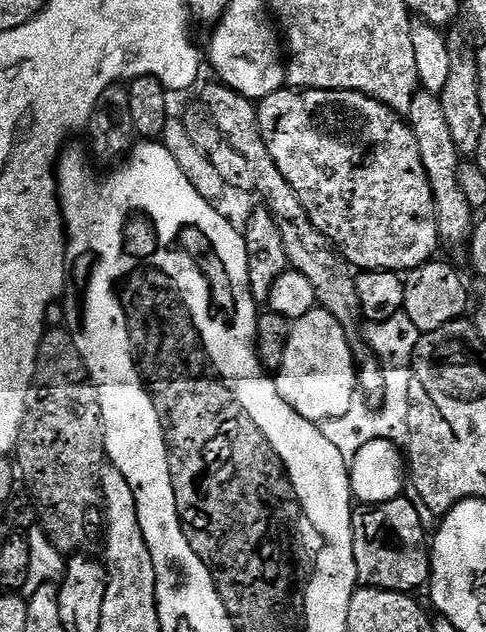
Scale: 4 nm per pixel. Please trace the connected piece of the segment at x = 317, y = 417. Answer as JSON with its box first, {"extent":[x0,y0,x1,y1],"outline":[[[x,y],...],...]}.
{"extent":[276,306,358,425],"outline":[[[315,306],[313,311],[304,313],[304,317],[293,320],[290,324],[288,349],[284,349],[284,365],[276,373],[276,382],[280,389],[280,397],[300,413],[308,421],[319,425],[327,423],[330,419],[339,419],[351,414],[354,395],[358,391],[358,372],[354,361],[354,354],[346,336],[346,330],[324,308]]]}

